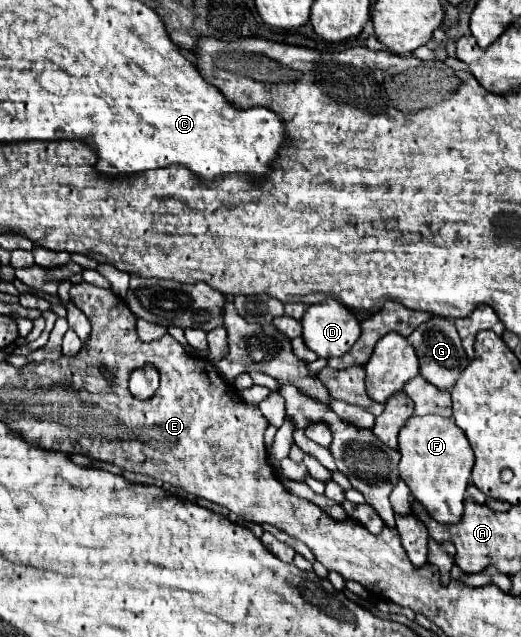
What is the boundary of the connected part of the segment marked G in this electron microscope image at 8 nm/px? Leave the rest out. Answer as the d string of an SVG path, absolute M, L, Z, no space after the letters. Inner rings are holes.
M432 318L430 322L418 326L410 336L408 342L414 346L418 360L420 360L420 374L440 390L452 390L454 382L462 374L462 370L468 366L466 352L462 348L462 340L454 328L452 320L446 318Z

